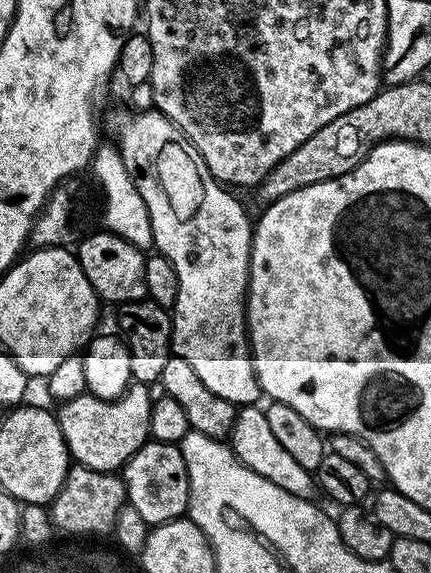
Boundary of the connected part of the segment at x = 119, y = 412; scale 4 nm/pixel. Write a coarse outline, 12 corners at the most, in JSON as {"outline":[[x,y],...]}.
{"outline":[[133,383],[55,416],[70,458],[104,473],[150,440],[154,398]]}

